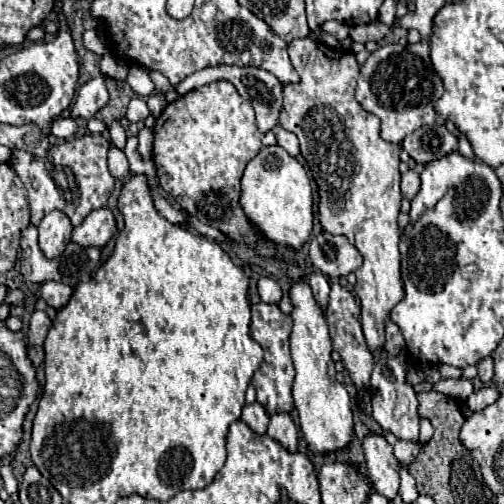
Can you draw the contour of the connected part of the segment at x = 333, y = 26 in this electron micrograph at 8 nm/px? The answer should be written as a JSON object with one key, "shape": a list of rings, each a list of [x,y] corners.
{"shape":[[[327,21],[321,29],[323,29],[323,31],[329,31],[329,33],[335,35],[337,39],[345,39],[345,37],[347,37],[347,31],[349,31],[349,27],[347,27],[345,23],[339,23],[339,21]]]}

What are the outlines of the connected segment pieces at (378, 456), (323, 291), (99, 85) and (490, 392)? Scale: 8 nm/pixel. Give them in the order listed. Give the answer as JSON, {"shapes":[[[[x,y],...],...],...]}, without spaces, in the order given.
{"shapes":[[[[369,433],[363,439],[363,453],[373,489],[393,499],[399,489],[399,471],[397,471],[397,459],[393,455],[393,447],[385,441],[383,435]]],[[[319,271],[311,273],[311,277],[309,277],[309,285],[311,285],[311,289],[313,289],[313,295],[315,295],[317,303],[321,305],[321,309],[325,309],[325,305],[327,305],[327,297],[329,297],[329,283],[327,283],[325,275],[319,273]]],[[[99,75],[99,77],[91,79],[89,83],[85,83],[85,85],[79,89],[77,101],[75,101],[75,105],[73,105],[73,117],[91,119],[99,109],[105,107],[107,101],[109,101],[107,83],[105,83],[105,77]]],[[[483,387],[479,391],[475,391],[469,399],[467,399],[467,405],[473,409],[473,411],[479,411],[479,409],[485,409],[487,405],[491,405],[493,401],[499,399],[499,391],[493,389],[493,387]]]]}

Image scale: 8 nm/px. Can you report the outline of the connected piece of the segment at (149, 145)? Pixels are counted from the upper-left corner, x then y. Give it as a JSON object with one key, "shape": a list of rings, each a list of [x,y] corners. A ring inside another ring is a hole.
{"shape":[[[143,127],[137,137],[139,137],[139,147],[137,147],[139,155],[141,155],[145,161],[151,159],[151,157],[153,157],[153,131],[147,129],[147,127]]]}

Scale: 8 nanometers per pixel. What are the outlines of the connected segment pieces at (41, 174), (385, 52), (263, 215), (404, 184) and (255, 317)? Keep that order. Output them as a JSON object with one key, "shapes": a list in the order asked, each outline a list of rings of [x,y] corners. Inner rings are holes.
{"shapes":[[[[77,135],[67,139],[61,145],[55,145],[47,151],[45,157],[29,157],[23,149],[13,149],[9,165],[19,175],[27,189],[29,199],[29,211],[31,211],[31,225],[39,225],[43,213],[49,213],[53,209],[63,211],[73,225],[79,225],[93,209],[105,207],[113,187],[115,179],[111,177],[107,169],[107,151],[109,141],[103,135]]],[[[427,41],[415,45],[393,43],[373,51],[361,67],[355,97],[365,111],[381,119],[381,137],[389,143],[401,143],[415,129],[433,125],[437,119],[435,101],[443,93],[443,83],[433,71],[429,51]]],[[[281,145],[263,147],[255,159],[249,161],[241,179],[241,205],[247,217],[259,231],[275,241],[299,249],[313,229],[313,189],[303,165],[291,157]]],[[[409,169],[405,175],[401,175],[401,193],[407,197],[407,199],[413,199],[419,191],[419,175]]],[[[257,303],[251,305],[251,325],[249,325],[249,335],[263,347],[265,359],[261,367],[253,375],[253,387],[257,391],[257,401],[267,409],[267,413],[275,413],[275,409],[287,409],[293,411],[293,397],[291,397],[291,387],[293,387],[293,377],[295,369],[291,363],[289,355],[289,333],[291,333],[291,317],[281,313],[277,305],[267,305],[267,303]]]]}

